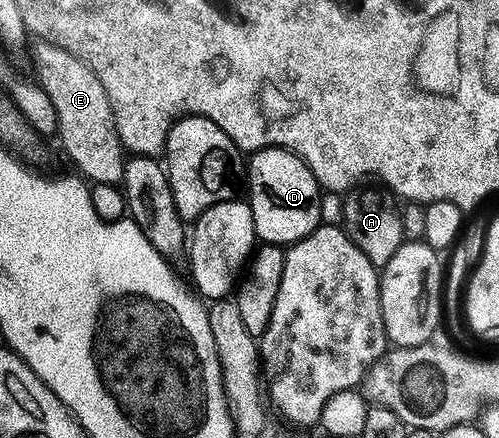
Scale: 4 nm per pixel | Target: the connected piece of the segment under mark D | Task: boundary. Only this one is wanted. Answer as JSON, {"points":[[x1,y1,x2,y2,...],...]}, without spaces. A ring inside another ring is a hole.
{"points":[[259,148,247,160,247,205,253,210,256,237,264,245,295,246,320,227,321,189,309,166,297,154,284,148]]}

